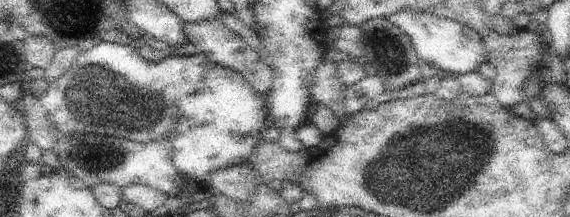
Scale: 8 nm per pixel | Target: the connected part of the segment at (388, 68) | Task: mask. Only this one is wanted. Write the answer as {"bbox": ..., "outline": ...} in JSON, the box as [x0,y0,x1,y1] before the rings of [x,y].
{"bbox":[360,17,422,90],"outline":[[[387,17],[371,18],[369,22],[360,25],[365,36],[365,54],[369,63],[376,70],[376,76],[381,76],[385,82],[384,90],[401,90],[412,84],[422,82],[421,61],[413,49],[411,38],[399,30]]]}

